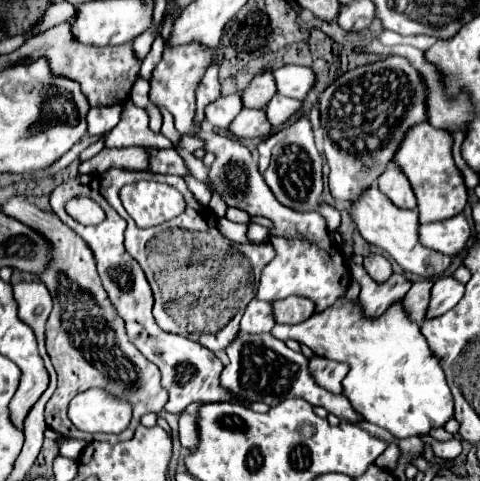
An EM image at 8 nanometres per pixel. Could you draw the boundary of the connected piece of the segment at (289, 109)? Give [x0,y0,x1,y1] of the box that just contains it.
[266,94,302,128]

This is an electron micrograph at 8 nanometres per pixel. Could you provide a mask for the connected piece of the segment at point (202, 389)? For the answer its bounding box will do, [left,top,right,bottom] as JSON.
[50,176,226,414]

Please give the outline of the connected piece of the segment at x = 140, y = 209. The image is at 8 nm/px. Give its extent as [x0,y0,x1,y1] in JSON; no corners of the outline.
[120,182,186,228]

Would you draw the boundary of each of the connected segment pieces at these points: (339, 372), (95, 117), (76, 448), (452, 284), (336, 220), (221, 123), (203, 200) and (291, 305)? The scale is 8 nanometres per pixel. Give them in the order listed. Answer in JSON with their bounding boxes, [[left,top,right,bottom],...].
[[310,356,346,394],[86,104,122,134],[60,440,88,460],[426,276,464,318],[318,204,340,230],[206,94,244,130],[186,176,210,206],[272,296,314,324]]

